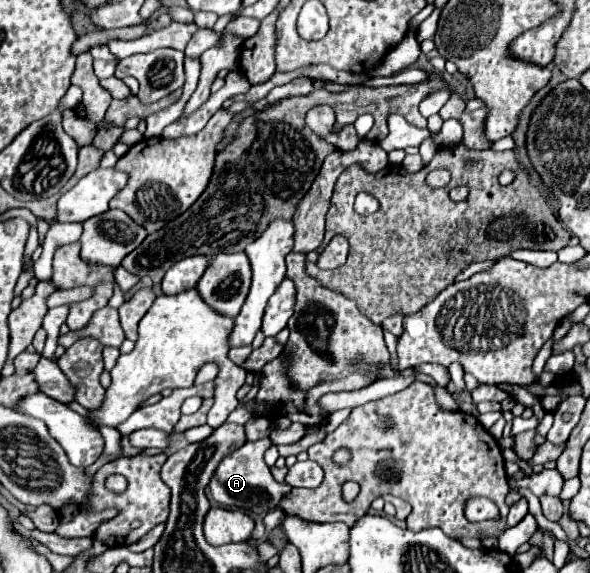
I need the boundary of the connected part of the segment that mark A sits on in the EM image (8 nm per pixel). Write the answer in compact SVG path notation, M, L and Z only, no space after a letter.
M268 437L258 441L246 441L242 447L238 447L234 453L226 455L222 463L216 469L214 479L210 481L210 493L212 497L230 507L242 507L244 511L252 511L256 515L266 515L268 511L274 511L280 503L280 499L290 492L288 484L278 483L268 465L264 463L264 451L272 447L272 441Z

